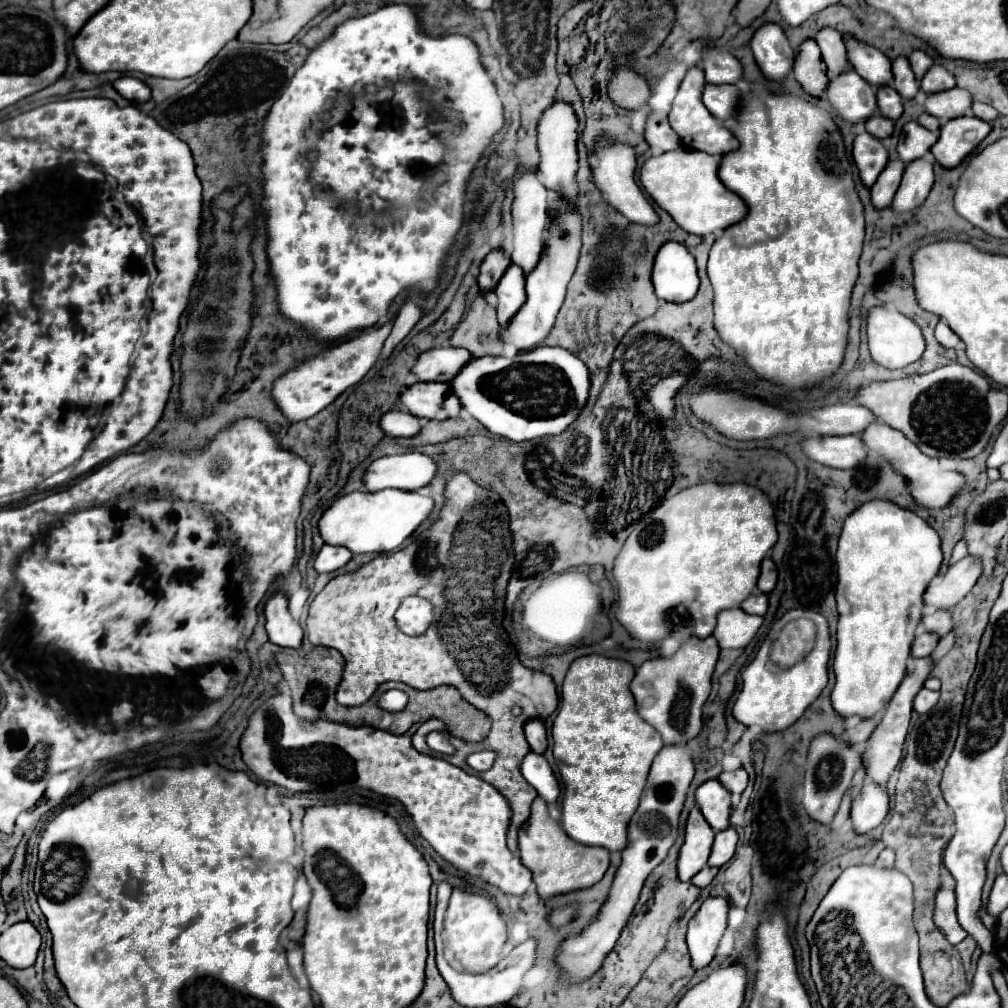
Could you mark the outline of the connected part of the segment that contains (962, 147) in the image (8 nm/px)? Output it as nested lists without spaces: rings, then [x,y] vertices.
[[[958,116],[940,128],[940,136],[930,148],[936,162],[944,168],[958,166],[992,130],[992,126],[976,116]]]

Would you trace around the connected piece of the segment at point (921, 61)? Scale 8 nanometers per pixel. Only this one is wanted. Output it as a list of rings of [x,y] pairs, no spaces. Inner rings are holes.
[[[914,50],[914,52],[910,54],[910,64],[912,64],[912,70],[914,70],[916,78],[920,80],[920,78],[926,74],[926,70],[934,64],[934,60],[932,60],[926,52],[922,52],[922,50]]]

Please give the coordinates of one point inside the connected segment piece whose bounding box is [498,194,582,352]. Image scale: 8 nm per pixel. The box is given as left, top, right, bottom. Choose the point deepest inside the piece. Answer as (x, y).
(546, 285)

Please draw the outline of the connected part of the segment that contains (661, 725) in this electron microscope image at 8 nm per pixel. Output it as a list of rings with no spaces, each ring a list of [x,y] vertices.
[[[692,636],[676,650],[674,656],[650,658],[636,668],[630,690],[636,698],[638,714],[662,734],[664,744],[684,744],[700,732],[702,706],[712,690],[712,672],[718,660],[718,652],[720,648],[714,636]]]

